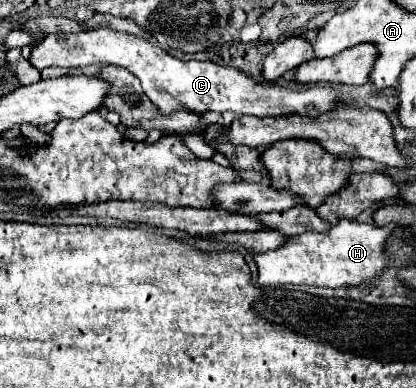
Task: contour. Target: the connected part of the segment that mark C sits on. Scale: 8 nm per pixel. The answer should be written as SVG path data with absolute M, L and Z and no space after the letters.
M109 28L83 30L77 34L65 34L65 32L49 34L41 44L33 46L29 62L37 70L43 70L49 66L83 68L89 64L115 64L115 66L127 68L131 74L135 74L141 80L143 92L159 108L161 114L171 114L175 110L187 108L193 114L229 110L237 116L257 116L257 118L291 116L291 114L319 116L323 112L329 112L341 106L333 102L337 94L331 88L309 86L303 90L287 90L279 84L269 84L269 82L257 84L237 68L227 68L227 66L201 62L201 60L183 62L139 36L131 36L127 32L115 32Z

